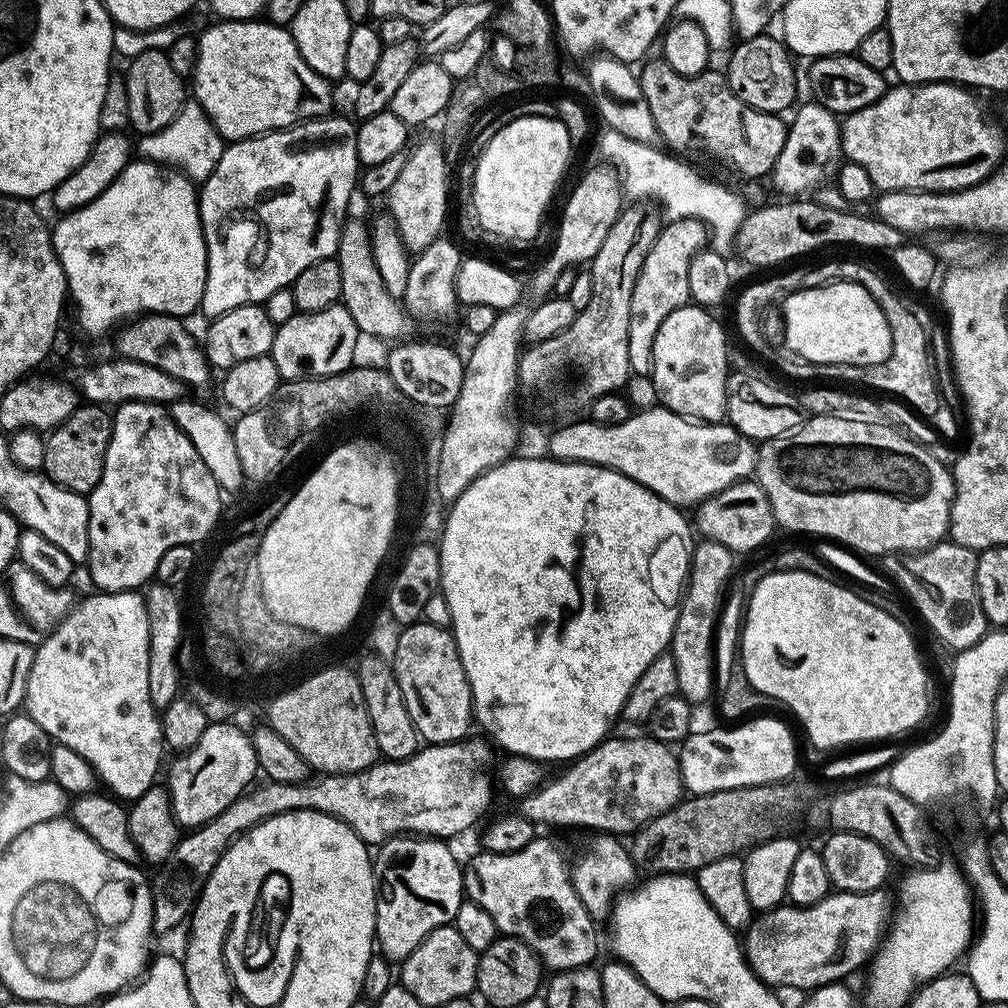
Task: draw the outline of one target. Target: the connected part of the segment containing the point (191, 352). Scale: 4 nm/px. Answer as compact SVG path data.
M141 315L133 319L123 329L125 332L117 338L116 348L120 351L117 353L125 360L137 360L139 363L146 363L147 366L156 367L187 386L204 388L208 384L208 372L210 373L208 357L202 351L201 341L197 337L195 340L188 333L184 323L185 321L179 316Z

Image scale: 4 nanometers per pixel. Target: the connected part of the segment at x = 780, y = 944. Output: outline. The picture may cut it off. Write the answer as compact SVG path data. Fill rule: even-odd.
M836 890L825 896L823 900L819 900L816 904L807 906L781 906L757 915L746 929L746 935L748 935L748 944L746 940L746 959L748 963L752 965L752 971L755 972L765 984L769 986L781 984L784 988L815 990L824 984L835 984L843 981L845 978L848 978L844 976L850 975L855 968L860 968L863 964L865 967L865 965L871 961L872 957L875 956L877 949L880 948L882 941L885 939L886 929L890 924L890 918L888 922L888 896L886 893L887 891L884 890L877 890L875 892L841 892Z

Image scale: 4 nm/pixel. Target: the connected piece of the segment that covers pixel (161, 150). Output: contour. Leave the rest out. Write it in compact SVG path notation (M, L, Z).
M195 102L185 103L180 113L162 130L141 135L139 139L138 152L143 159L171 166L183 172L193 182L207 180L214 166L218 166L218 158L222 158L226 147L224 137L218 134L210 118Z

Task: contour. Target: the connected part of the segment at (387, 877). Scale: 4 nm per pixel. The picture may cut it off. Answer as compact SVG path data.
M401 834L379 845L374 856L376 874L376 935L379 951L392 962L402 962L435 928L451 925L458 914L466 889L462 864L440 838L425 838L420 834Z

